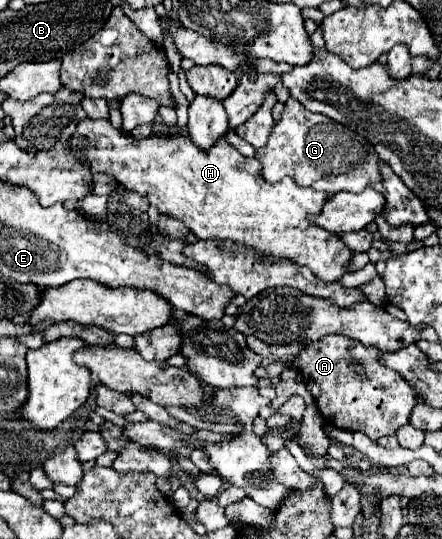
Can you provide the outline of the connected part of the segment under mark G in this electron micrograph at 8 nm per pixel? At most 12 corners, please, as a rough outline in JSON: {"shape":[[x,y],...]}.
{"shape":[[294,98],[256,150],[270,184],[382,182],[368,140]]}

